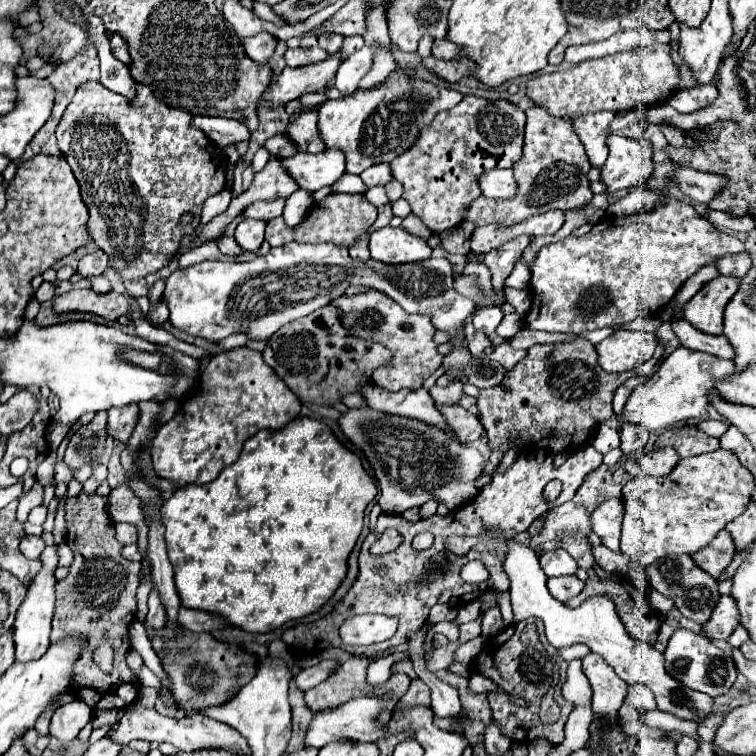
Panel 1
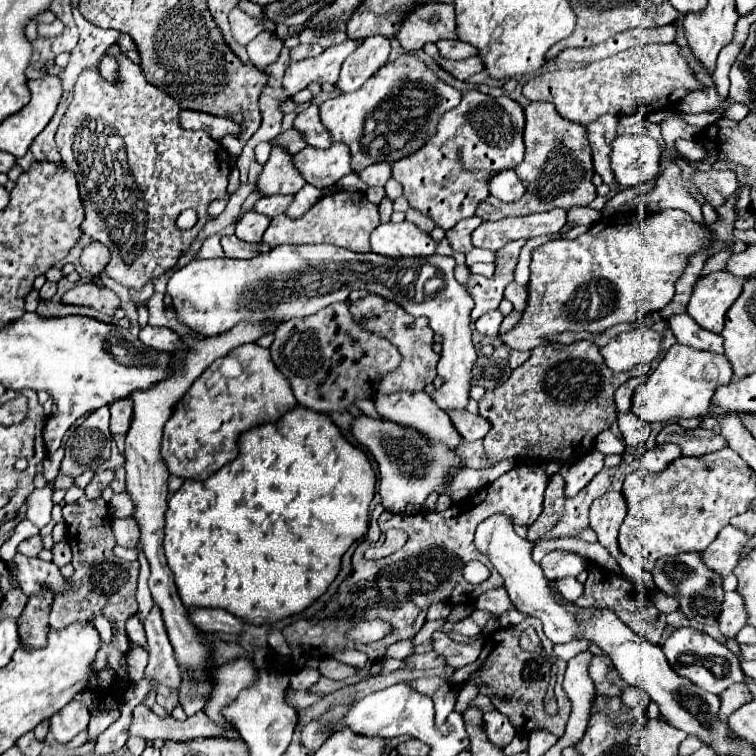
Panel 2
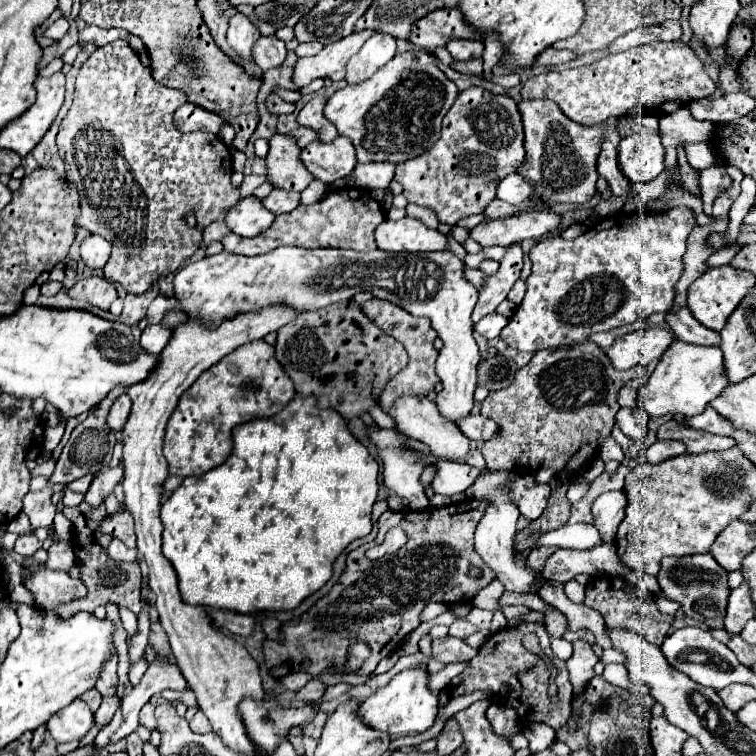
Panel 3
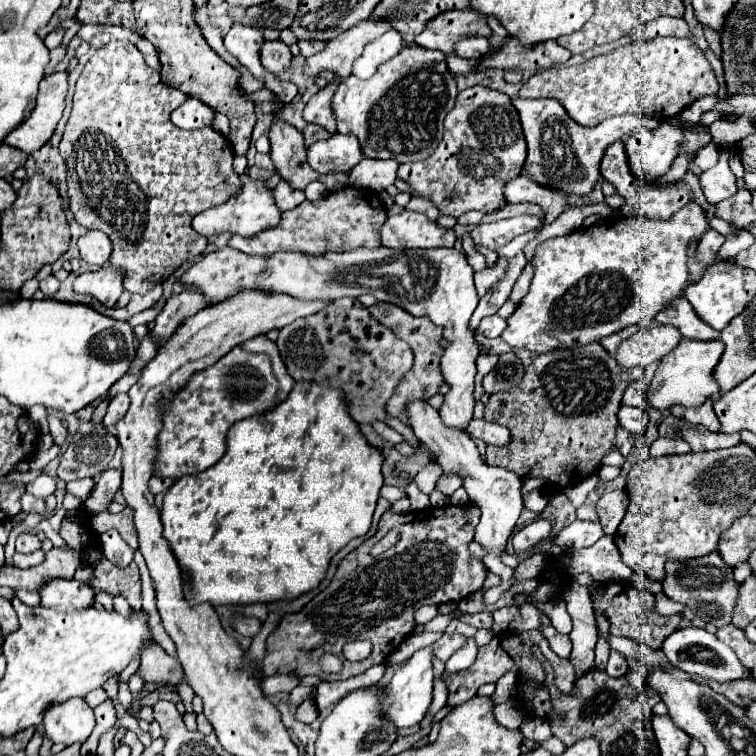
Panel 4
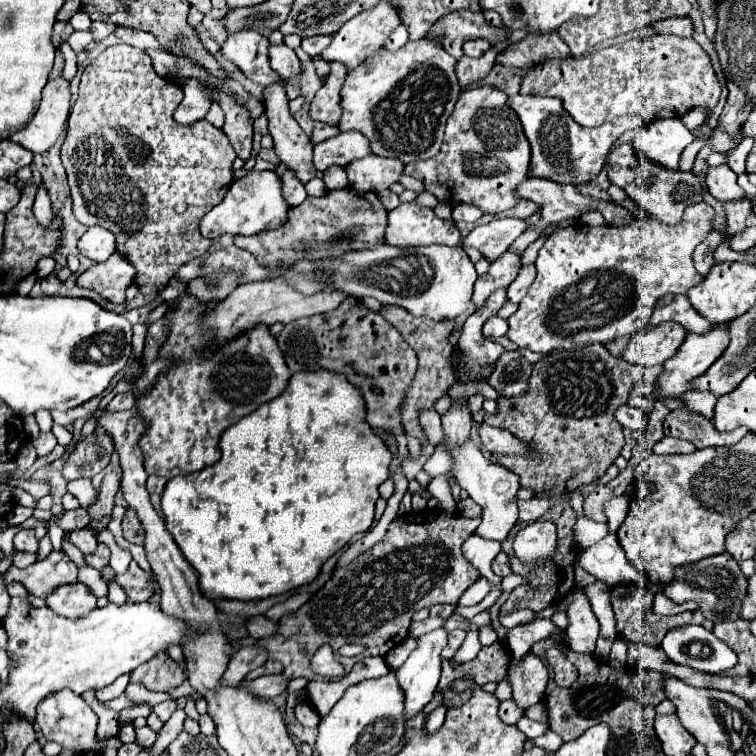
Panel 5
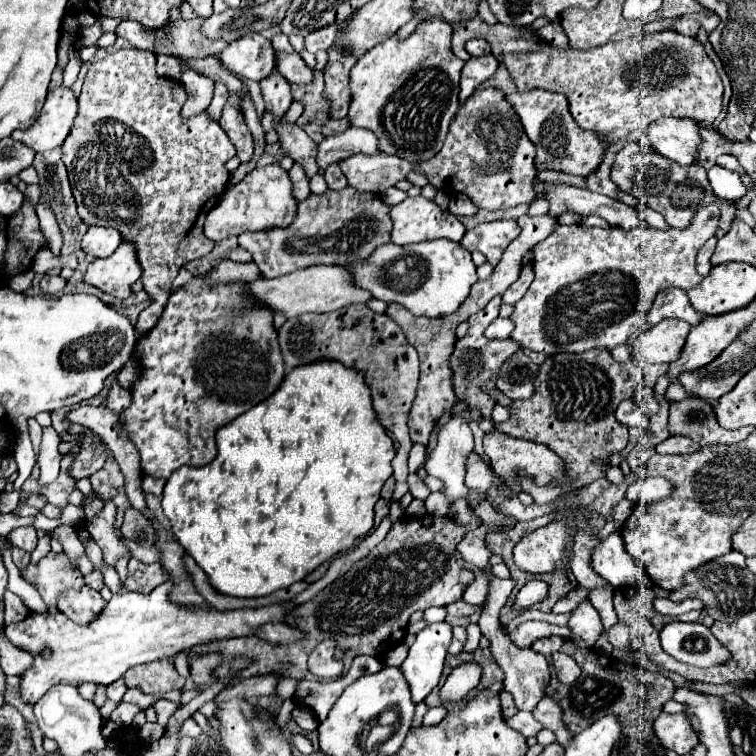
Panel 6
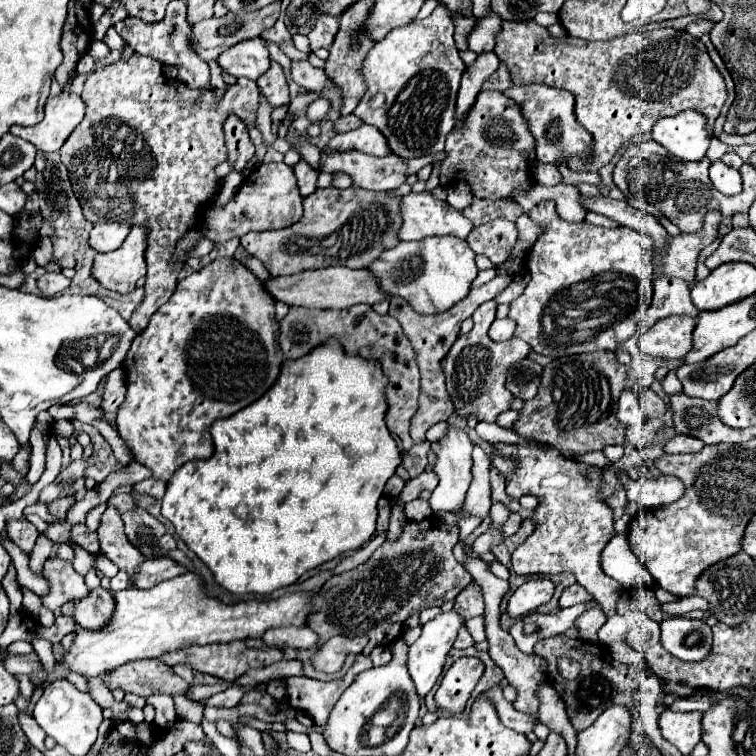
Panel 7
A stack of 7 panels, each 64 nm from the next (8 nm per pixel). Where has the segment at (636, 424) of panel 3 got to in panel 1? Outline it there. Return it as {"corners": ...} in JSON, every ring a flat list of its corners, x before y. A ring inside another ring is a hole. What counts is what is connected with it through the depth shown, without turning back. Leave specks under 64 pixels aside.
{"corners":[[624,424,620,430,620,450,624,454,640,450,648,442,648,432,644,428,636,428,636,424]]}

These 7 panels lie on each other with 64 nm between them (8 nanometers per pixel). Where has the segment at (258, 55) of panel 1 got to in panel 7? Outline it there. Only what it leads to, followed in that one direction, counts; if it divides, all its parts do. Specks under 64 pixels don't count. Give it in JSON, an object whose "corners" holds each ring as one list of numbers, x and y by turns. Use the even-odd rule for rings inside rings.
{"corners":[[292,60,290,62,290,76,292,76,292,80,298,86,302,86,306,90,320,90,324,84,330,82,324,76,324,70,322,68,314,68,306,60]]}

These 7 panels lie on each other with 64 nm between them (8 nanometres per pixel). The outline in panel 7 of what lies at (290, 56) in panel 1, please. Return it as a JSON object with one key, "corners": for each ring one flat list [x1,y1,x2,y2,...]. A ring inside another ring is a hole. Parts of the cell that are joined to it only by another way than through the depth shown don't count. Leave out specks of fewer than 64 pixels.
{"corners":[[322,16,316,24,316,28,308,34,310,50,314,52,318,48,330,48,336,32,338,32,338,18,336,16]]}

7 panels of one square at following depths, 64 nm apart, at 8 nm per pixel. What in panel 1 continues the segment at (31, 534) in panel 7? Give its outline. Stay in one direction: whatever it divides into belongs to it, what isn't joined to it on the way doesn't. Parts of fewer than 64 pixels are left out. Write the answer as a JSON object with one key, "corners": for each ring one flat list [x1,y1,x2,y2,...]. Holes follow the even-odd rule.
{"corners":[[24,536,22,542,20,542,20,552,30,558,30,560,36,560,44,550,44,540,40,536]]}

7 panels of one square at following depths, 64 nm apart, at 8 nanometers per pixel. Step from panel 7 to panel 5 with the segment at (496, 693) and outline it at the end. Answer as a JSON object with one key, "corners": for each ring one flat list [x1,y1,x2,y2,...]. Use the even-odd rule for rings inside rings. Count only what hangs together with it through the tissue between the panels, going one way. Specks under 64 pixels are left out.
{"corners":[[522,716,516,726,518,726,518,730,522,730,530,740,542,736,542,734,548,730,548,724,546,724,546,722,534,722,534,720,526,718,526,716]]}

